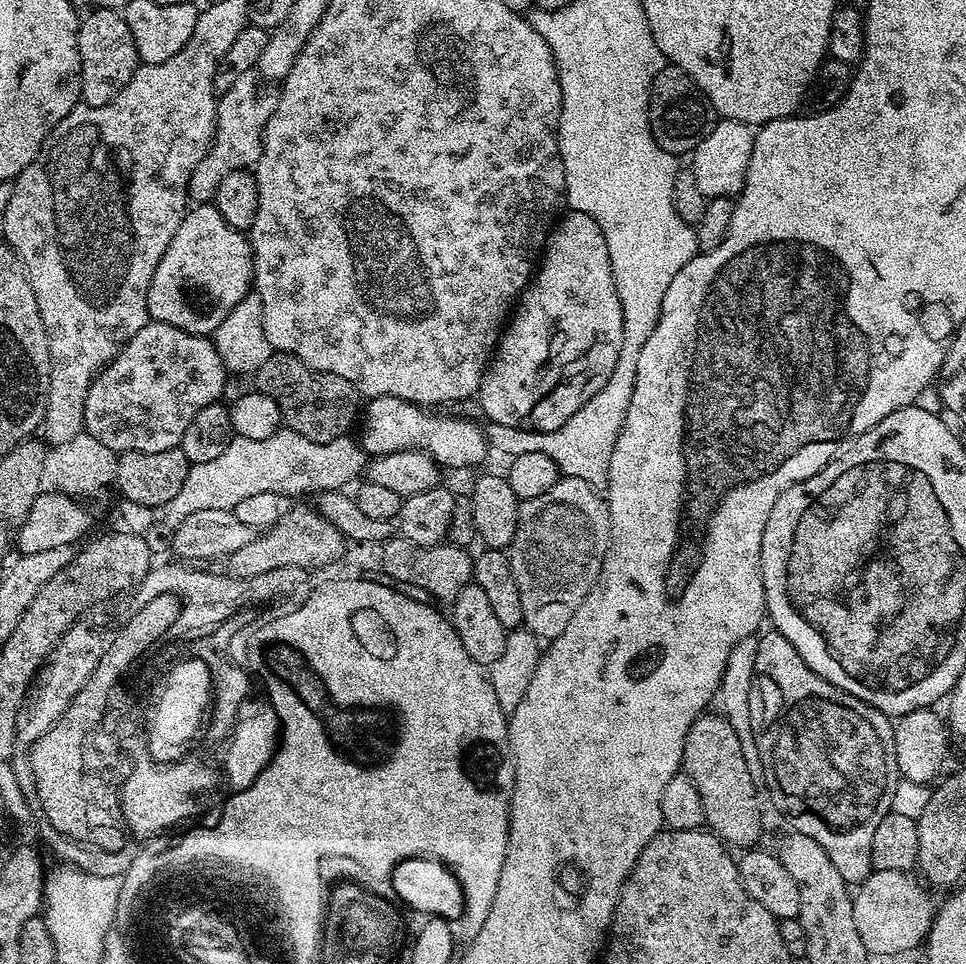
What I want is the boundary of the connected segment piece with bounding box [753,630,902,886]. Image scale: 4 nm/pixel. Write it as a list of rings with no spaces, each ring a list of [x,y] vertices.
[[[768,630],[765,636],[759,637],[757,644],[757,661],[754,662],[753,670],[754,688],[758,693],[758,727],[755,729],[755,733],[758,754],[762,758],[762,770],[764,771],[763,787],[768,787],[768,792],[772,795],[773,806],[788,819],[787,827],[793,832],[806,834],[806,838],[814,838],[814,842],[818,842],[818,846],[822,846],[822,850],[826,850],[826,854],[830,854],[830,862],[834,862],[834,867],[838,869],[838,874],[842,874],[844,881],[850,886],[859,886],[874,871],[872,866],[874,830],[878,830],[878,822],[882,822],[882,818],[886,818],[886,814],[892,811],[894,786],[902,779],[894,754],[893,721],[874,706],[854,698],[854,694],[826,682],[826,678],[822,678],[814,670],[810,670],[810,666],[806,666],[806,662],[802,658],[802,654],[798,654],[798,650],[794,650],[794,646],[790,646],[788,639],[780,632]]]

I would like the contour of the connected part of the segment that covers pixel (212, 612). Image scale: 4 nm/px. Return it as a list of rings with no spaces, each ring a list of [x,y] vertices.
[[[183,563],[164,564],[153,567],[151,572],[144,575],[135,589],[136,597],[132,600],[133,609],[146,606],[146,602],[161,597],[162,594],[174,595],[182,601],[182,608],[188,610],[187,616],[192,616],[196,624],[202,624],[206,630],[220,625],[226,619],[233,618],[239,613],[239,608],[247,604],[264,604],[267,600],[291,597],[305,587],[305,569],[279,568],[266,570],[266,574],[258,574],[254,578],[239,579],[231,574],[219,576],[216,572],[203,572],[200,566],[185,566]]]

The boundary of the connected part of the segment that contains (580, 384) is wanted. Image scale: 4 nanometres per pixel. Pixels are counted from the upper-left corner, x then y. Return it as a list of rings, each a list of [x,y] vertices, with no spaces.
[[[569,211],[568,216],[561,215],[555,221],[554,227],[549,231],[548,239],[542,249],[542,259],[535,269],[534,275],[528,282],[528,287],[520,293],[518,303],[503,329],[502,335],[498,341],[498,347],[493,351],[491,360],[488,361],[487,368],[484,369],[484,377],[480,383],[478,401],[480,408],[484,411],[485,421],[502,426],[514,426],[515,428],[526,428],[529,432],[549,432],[558,430],[579,408],[614,374],[614,362],[618,362],[618,350],[622,350],[622,302],[618,298],[618,290],[614,286],[614,274],[610,266],[610,250],[606,246],[606,238],[602,234],[602,226],[590,218],[590,214]]]

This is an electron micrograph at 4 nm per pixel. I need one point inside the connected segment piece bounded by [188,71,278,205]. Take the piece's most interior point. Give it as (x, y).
(242, 112)

